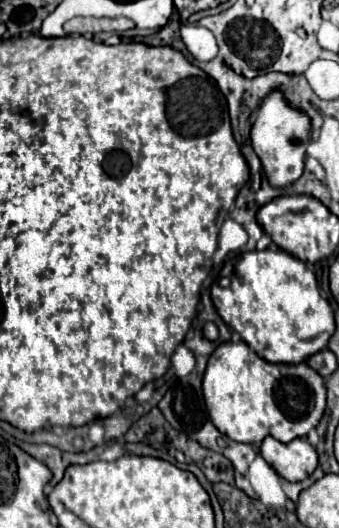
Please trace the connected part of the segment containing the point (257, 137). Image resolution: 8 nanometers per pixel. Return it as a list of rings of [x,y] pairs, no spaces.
[[[274,91],[254,113],[250,141],[262,161],[268,183],[272,187],[292,185],[304,171],[304,151],[310,143],[310,119],[302,111],[292,109],[280,91]]]

